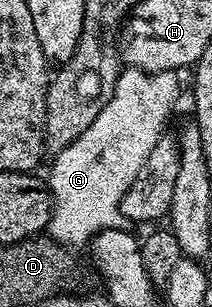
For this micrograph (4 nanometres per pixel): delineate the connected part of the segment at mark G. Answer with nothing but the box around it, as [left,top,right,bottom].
[50,67,180,249]

